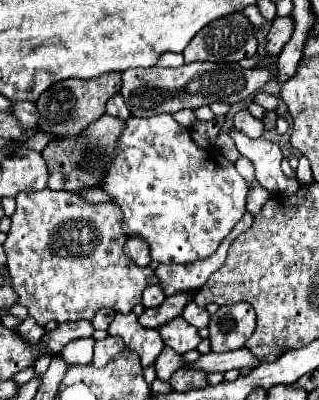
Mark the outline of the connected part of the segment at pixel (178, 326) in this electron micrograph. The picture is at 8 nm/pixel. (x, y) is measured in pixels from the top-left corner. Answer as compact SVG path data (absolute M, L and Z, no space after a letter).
M181 316L167 322L159 328L159 334L167 346L171 346L177 354L185 354L189 350L195 350L201 342L201 336L197 334L197 328L187 324Z

